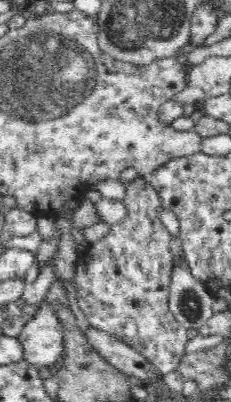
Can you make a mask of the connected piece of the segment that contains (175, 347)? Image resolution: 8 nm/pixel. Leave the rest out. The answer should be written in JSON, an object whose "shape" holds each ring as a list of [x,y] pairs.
{"shape":[[[148,177],[134,179],[126,188],[122,202],[126,204],[128,215],[124,217],[124,221],[112,225],[106,236],[94,245],[89,244],[90,249],[86,249],[87,252],[77,258],[74,275],[77,304],[92,327],[108,332],[137,350],[152,364],[156,372],[164,376],[177,371],[189,341],[188,328],[175,319],[169,308],[168,295],[173,270],[173,255],[170,251],[172,236],[161,222],[161,197],[149,183]]]}

